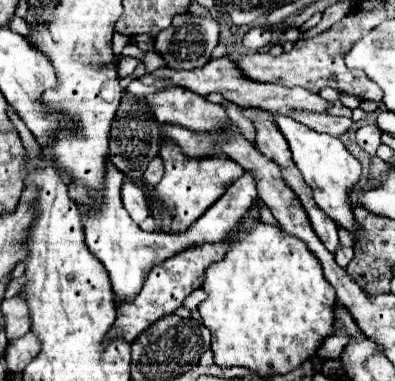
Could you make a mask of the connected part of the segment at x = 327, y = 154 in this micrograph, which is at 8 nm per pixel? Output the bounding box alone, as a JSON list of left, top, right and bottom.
[268,112,362,232]

